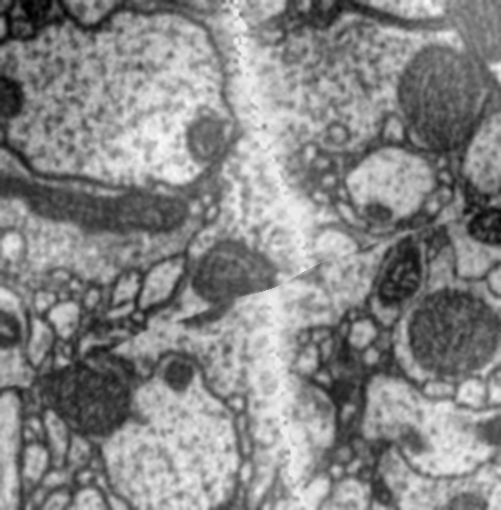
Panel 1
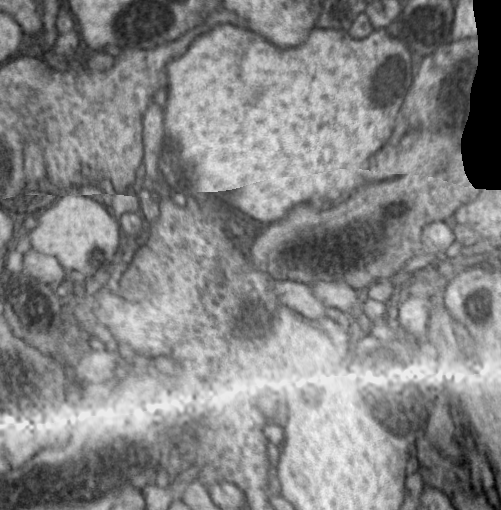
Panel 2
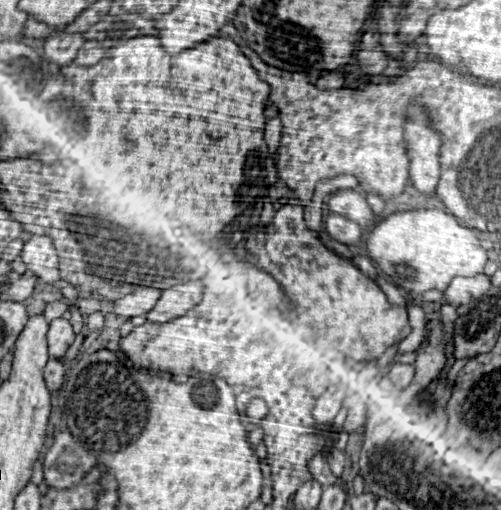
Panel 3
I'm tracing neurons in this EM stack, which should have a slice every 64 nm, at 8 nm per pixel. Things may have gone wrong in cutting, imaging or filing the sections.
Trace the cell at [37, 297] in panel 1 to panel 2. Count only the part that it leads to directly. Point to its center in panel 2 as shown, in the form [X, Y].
[420, 289]

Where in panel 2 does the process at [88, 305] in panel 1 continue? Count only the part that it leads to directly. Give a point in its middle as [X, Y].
[381, 291]

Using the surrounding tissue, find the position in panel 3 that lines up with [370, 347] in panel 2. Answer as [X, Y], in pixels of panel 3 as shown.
[104, 359]

